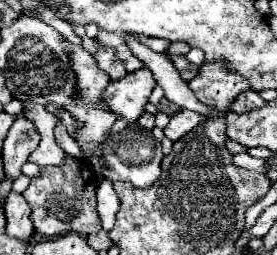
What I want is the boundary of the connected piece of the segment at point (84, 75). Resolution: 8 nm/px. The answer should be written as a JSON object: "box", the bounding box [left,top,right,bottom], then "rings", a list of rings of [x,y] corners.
{"box":[63,38,117,154],"rings":[[[63,38],[63,48],[67,50],[67,56],[69,56],[69,62],[71,62],[71,68],[75,72],[75,80],[77,80],[77,88],[75,88],[75,96],[73,96],[73,104],[65,106],[65,110],[73,116],[73,120],[77,122],[77,128],[75,128],[75,140],[77,144],[83,148],[83,150],[89,150],[91,154],[101,154],[101,146],[115,122],[117,116],[113,116],[113,112],[109,110],[103,110],[101,108],[101,92],[105,90],[105,84],[109,82],[109,76],[105,76],[105,72],[101,72],[97,68],[97,62],[93,60],[93,56],[77,46],[77,44],[71,44],[67,38]]]}

